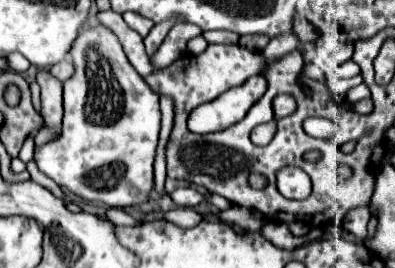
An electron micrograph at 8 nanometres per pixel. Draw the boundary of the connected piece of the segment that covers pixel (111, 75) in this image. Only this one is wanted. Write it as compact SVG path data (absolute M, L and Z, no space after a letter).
M94 27L80 33L70 55L76 71L68 81L64 81L62 137L54 143L46 143L34 149L34 161L38 169L60 187L90 203L102 203L106 207L122 209L148 201L148 193L154 187L152 165L162 119L158 95L148 89L148 83L130 65L118 37L106 27Z

